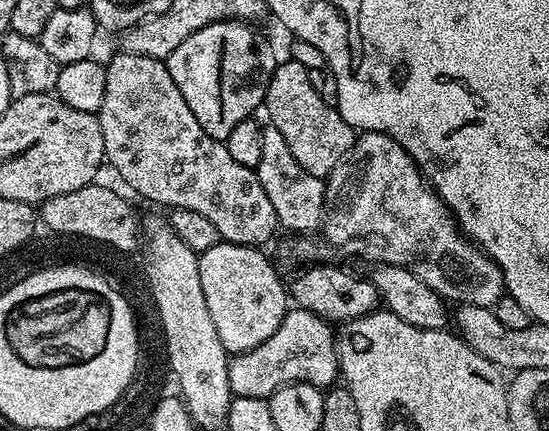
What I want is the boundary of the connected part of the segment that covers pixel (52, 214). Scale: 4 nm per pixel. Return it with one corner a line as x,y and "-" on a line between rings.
89,185
74,193
62,193
58,197
50,197
39,208
39,218
52,227
60,228
62,236
77,237
81,232
96,235
102,245
117,247
120,251
132,251
142,243
142,223
132,212
132,207
116,191
108,187

